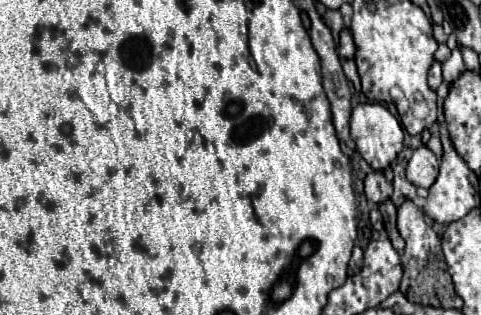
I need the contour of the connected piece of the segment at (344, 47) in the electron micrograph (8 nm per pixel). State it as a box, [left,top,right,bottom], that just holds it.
[338,28,356,58]

